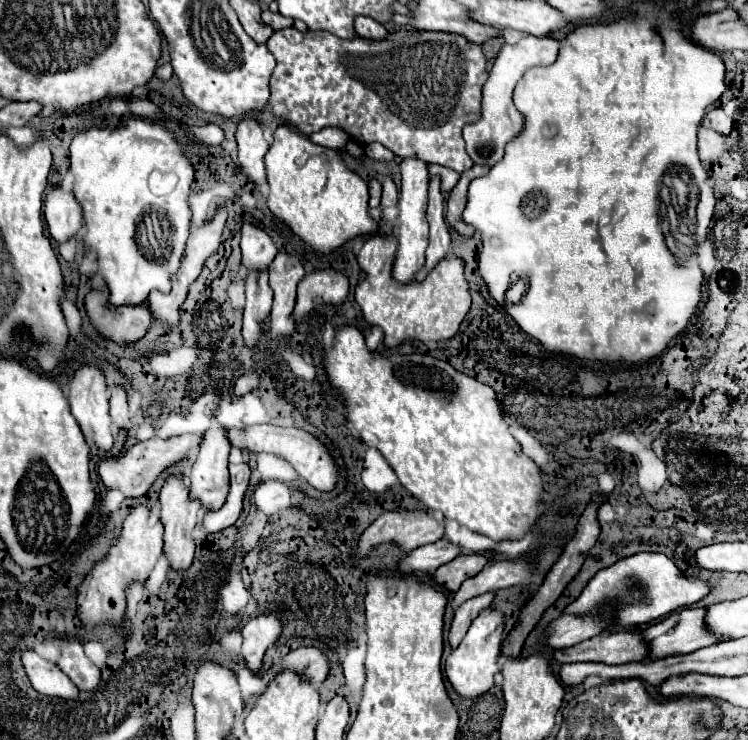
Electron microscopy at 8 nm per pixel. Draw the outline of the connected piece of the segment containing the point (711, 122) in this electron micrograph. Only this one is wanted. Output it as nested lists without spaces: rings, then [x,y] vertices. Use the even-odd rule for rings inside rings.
[[[714,109],[714,111],[706,113],[702,125],[708,127],[708,129],[714,129],[716,133],[728,135],[732,131],[732,117],[728,117],[722,109]]]

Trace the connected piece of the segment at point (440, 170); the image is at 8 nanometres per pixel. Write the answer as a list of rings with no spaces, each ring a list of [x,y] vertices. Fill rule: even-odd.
[[[430,165],[430,175],[440,175],[442,177],[442,191],[448,193],[460,179],[460,175],[456,171],[450,171],[446,167],[438,167],[438,165]]]

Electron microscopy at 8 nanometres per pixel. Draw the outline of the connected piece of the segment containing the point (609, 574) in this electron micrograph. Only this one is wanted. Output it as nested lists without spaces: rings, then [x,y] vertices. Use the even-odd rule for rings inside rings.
[[[638,553],[618,561],[616,565],[598,571],[598,575],[586,585],[582,595],[568,605],[566,613],[594,613],[608,599],[622,599],[616,609],[616,625],[642,625],[660,619],[680,607],[690,607],[710,593],[710,585],[698,577],[686,577],[672,559],[662,553]],[[630,579],[640,581],[642,589],[630,589]]]

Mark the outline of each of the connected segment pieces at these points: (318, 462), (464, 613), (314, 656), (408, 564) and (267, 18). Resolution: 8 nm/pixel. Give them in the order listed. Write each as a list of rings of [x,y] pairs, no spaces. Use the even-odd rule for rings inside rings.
[[[252,425],[246,429],[230,429],[228,431],[230,441],[234,447],[244,449],[244,451],[266,451],[266,453],[276,453],[284,459],[288,459],[294,469],[298,471],[298,475],[310,483],[312,487],[316,487],[318,491],[332,491],[336,487],[336,479],[338,479],[338,467],[336,461],[332,459],[332,455],[328,453],[328,449],[310,433],[296,429],[296,427],[276,427],[276,425]]]
[[[488,591],[484,595],[478,595],[470,601],[464,601],[462,605],[458,605],[456,609],[456,615],[454,615],[454,621],[452,621],[452,627],[450,627],[450,633],[448,633],[448,641],[454,647],[458,647],[460,639],[466,635],[466,631],[470,629],[472,621],[476,619],[476,615],[486,607],[486,605],[492,605],[494,601],[494,591]]]
[[[300,647],[296,651],[290,651],[284,663],[276,667],[276,671],[282,671],[282,669],[294,669],[298,673],[304,673],[306,677],[310,677],[314,687],[320,687],[320,683],[328,677],[330,661],[326,653],[318,647]]]
[[[440,539],[430,545],[414,549],[406,559],[400,561],[400,573],[424,573],[436,571],[440,565],[452,561],[460,555],[460,547],[452,545],[448,539]]]
[[[266,9],[266,11],[262,13],[262,19],[264,19],[264,23],[268,23],[268,25],[270,25],[272,29],[276,29],[276,31],[294,25],[294,19],[284,17],[284,15],[280,15],[280,13],[272,13],[270,9]]]

